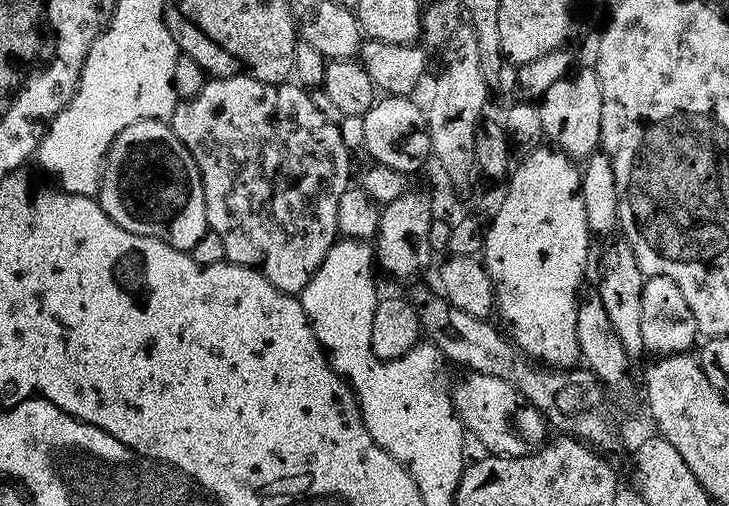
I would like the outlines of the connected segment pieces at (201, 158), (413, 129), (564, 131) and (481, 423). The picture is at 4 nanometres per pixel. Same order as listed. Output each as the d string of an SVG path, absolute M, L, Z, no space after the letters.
M217 76L205 79L202 90L189 100L180 100L176 105L174 114L170 118L170 123L174 134L190 150L194 162L200 171L202 178L202 190L206 198L206 218L210 231L218 234L226 245L226 257L231 263L241 264L247 268L254 268L262 274L262 278L269 280L278 290L289 294L298 294L310 282L312 275L322 266L326 254L331 250L333 244L338 239L336 227L338 226L338 200L350 186L348 180L352 176L352 160L350 150L340 133L340 126L322 114L314 106L309 93L295 82L285 82L283 84L267 84L258 82L249 76Z
M381 95L372 109L363 116L364 118L364 147L365 153L372 155L371 159L382 166L390 166L390 170L398 170L405 174L413 174L423 166L432 156L432 143L428 133L428 121L423 107L415 104L415 99L406 96Z
M591 67L579 68L554 82L554 86L546 90L538 107L545 137L571 160L584 162L601 147L602 86L598 86L598 78Z
M465 371L460 381L451 385L452 404L467 435L494 456L529 456L543 448L549 439L550 425L544 415L521 396L510 382L490 374Z

